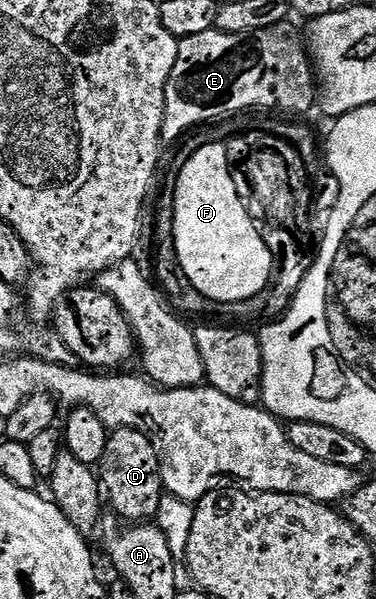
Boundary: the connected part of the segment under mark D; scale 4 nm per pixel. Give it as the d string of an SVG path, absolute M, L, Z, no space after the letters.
M121 426L109 433L104 455L98 463L98 482L103 497L104 494L108 497L117 519L140 524L157 517L164 482L160 478L160 461L156 458L156 450L142 432Z

